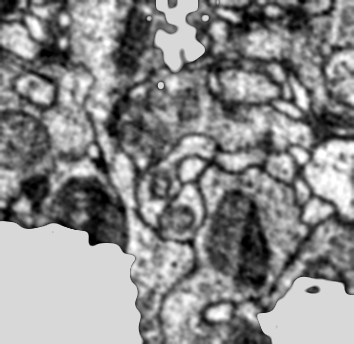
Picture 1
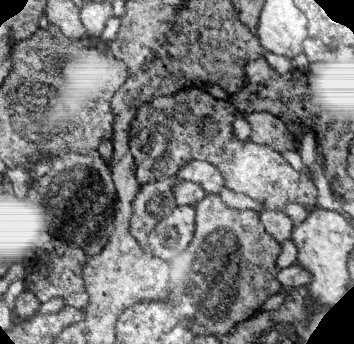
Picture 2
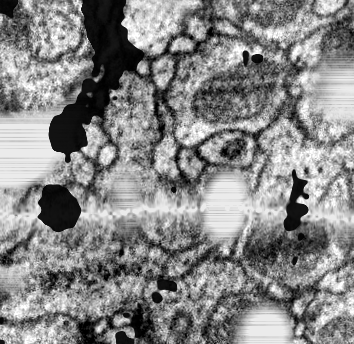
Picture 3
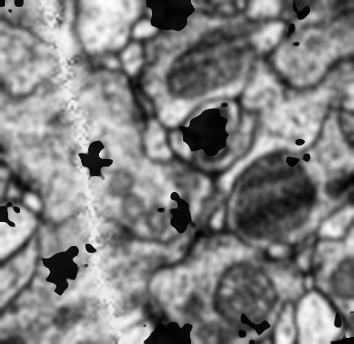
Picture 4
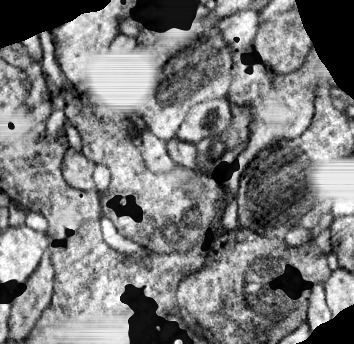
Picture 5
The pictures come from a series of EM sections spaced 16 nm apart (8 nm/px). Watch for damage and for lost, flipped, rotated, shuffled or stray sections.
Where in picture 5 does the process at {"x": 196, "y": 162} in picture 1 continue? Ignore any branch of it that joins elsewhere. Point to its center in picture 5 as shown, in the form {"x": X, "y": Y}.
{"x": 186, "y": 155}

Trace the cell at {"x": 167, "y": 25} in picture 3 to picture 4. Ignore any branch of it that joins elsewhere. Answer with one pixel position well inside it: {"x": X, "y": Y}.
{"x": 106, "y": 18}

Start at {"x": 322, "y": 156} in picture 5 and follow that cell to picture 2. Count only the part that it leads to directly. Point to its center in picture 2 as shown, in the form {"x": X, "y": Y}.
{"x": 70, "y": 211}

